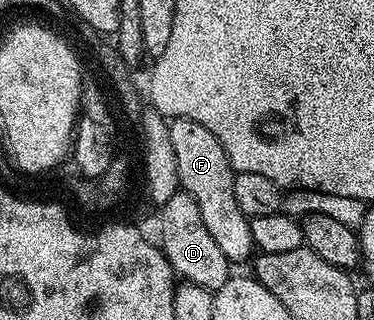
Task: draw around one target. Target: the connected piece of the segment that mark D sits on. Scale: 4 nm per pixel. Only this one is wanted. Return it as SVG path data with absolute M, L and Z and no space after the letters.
M178 190L171 201L160 204L161 211L161 252L167 257L174 276L178 280L195 285L203 285L203 289L216 292L231 278L231 264L223 257L218 243L211 238L207 225L203 225L203 213L199 213L199 205L186 191Z

